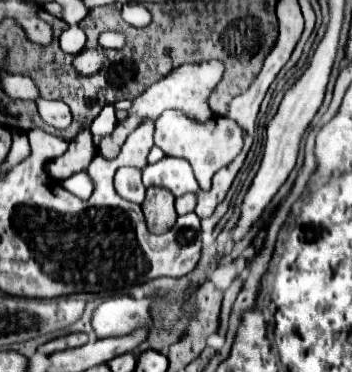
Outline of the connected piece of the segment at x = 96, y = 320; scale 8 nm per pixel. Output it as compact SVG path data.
M113 297L103 301L91 315L91 327L99 339L111 335L127 335L139 325L153 325L149 313L151 299Z

